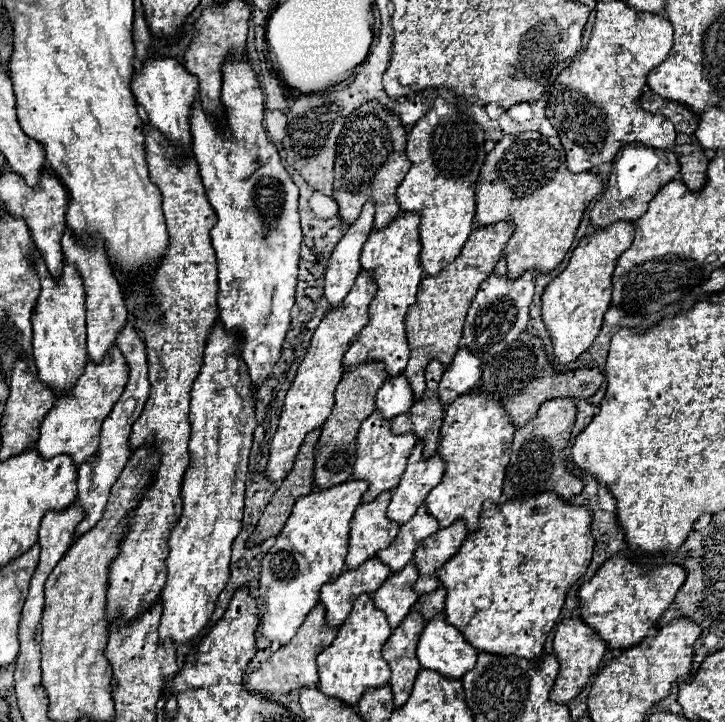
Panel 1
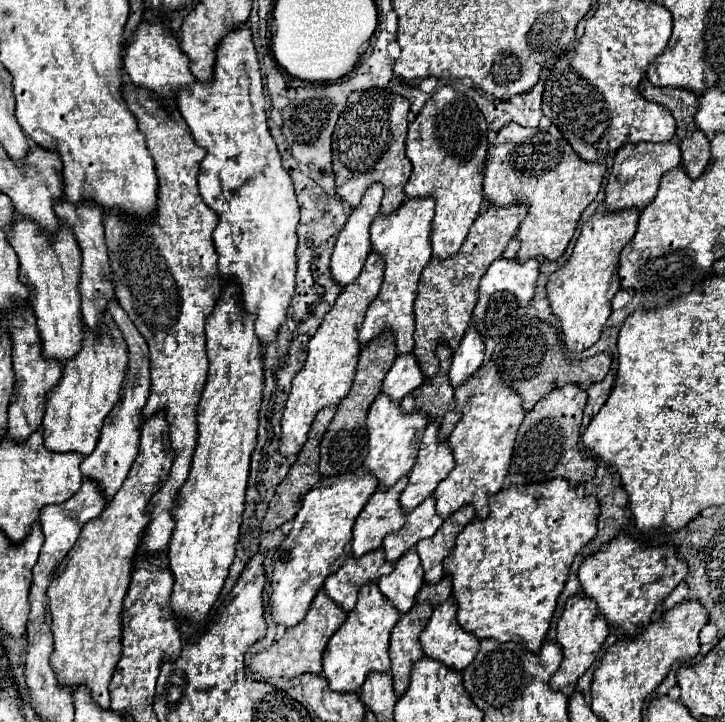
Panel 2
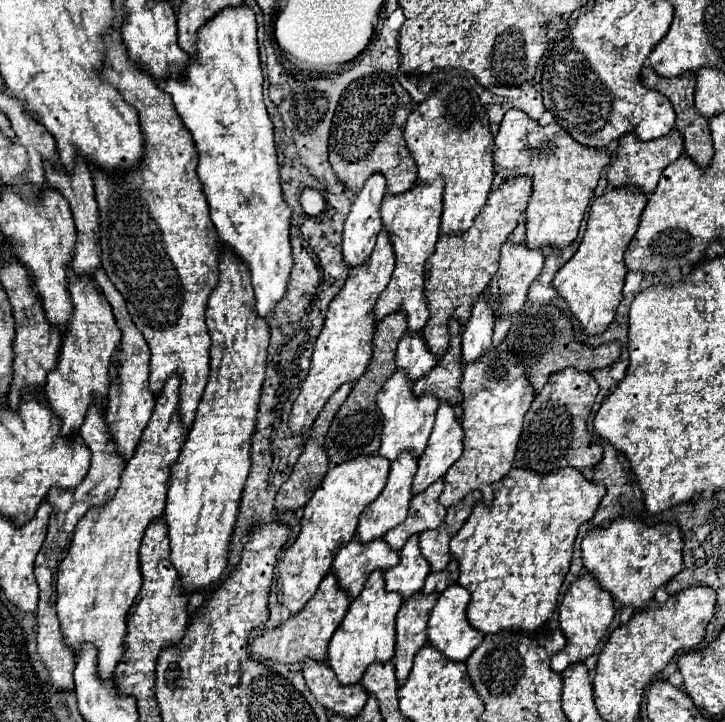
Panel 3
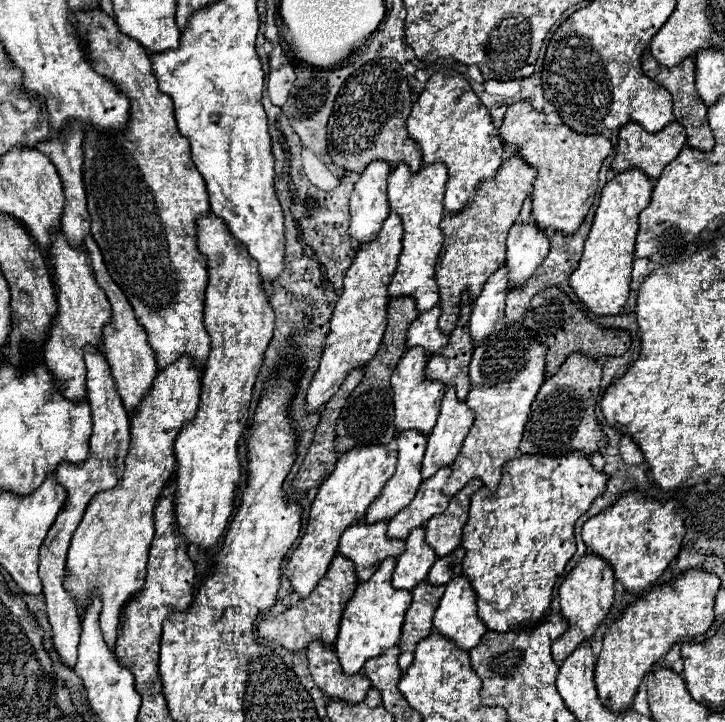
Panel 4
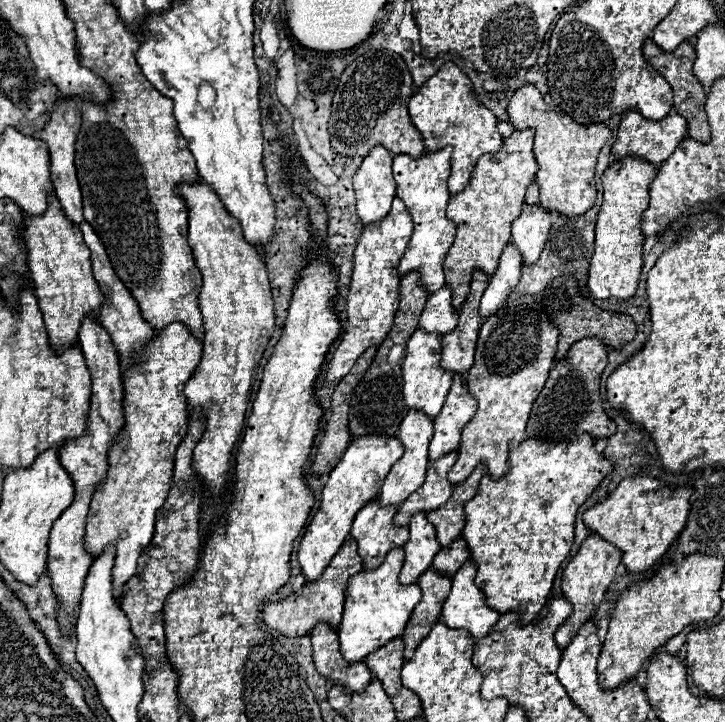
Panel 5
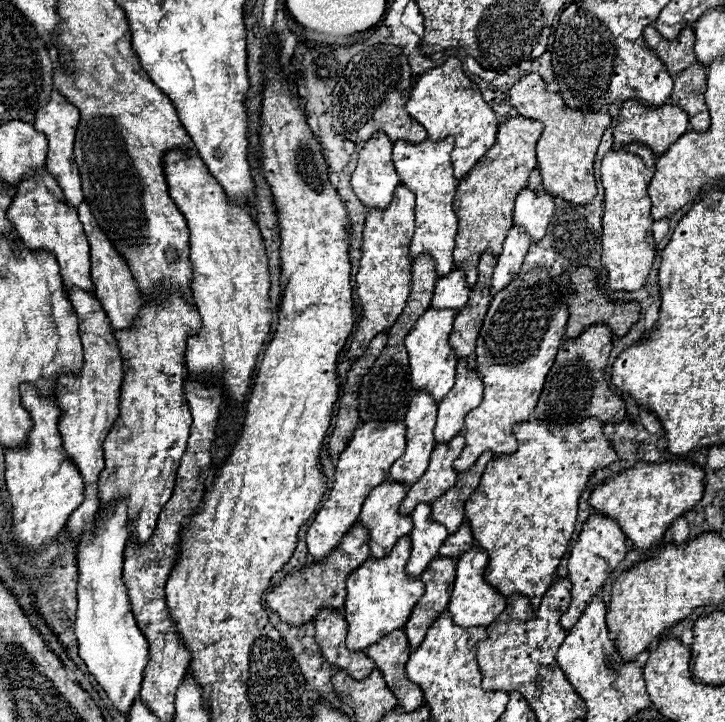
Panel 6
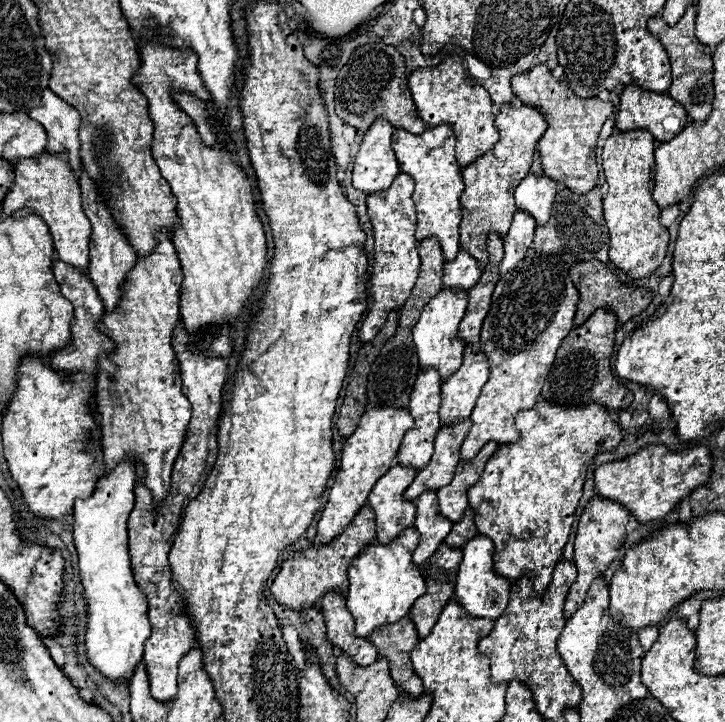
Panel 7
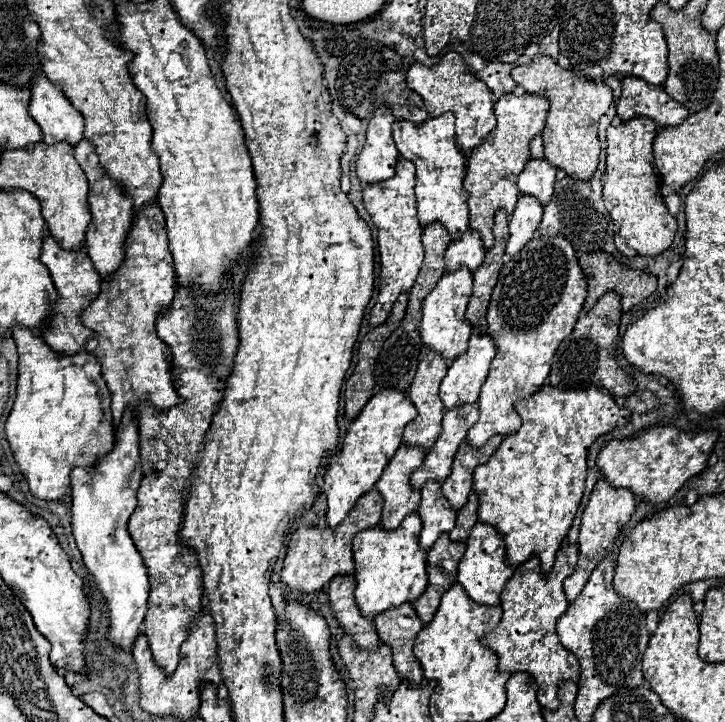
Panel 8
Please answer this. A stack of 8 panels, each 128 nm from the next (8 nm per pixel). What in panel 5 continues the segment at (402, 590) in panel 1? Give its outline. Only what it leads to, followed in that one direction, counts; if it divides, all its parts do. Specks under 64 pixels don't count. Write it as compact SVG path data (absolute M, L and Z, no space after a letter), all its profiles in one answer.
M418 512L410 520L410 540L404 544L406 550L406 560L400 570L400 582L402 584L414 584L420 574L424 574L434 560L434 554L442 548L436 538L434 526L426 522L426 514Z

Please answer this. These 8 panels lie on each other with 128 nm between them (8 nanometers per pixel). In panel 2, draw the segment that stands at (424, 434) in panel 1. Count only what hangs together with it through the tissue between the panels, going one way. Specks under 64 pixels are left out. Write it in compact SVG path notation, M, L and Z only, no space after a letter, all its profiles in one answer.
M448 344L438 346L438 358L440 358L438 374L432 380L426 380L414 392L410 392L406 398L402 398L400 406L408 414L426 410L430 418L442 418L440 438L448 438L448 434L454 430L454 424L460 418L460 412L456 410L454 404L454 388L448 376L452 362L452 350Z

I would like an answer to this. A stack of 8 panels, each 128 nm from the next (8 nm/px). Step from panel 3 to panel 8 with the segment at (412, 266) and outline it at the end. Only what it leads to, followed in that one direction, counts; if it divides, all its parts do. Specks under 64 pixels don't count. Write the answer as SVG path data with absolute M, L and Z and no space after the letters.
M446 112L436 118L428 118L422 124L408 120L396 120L392 126L398 152L416 164L416 198L420 224L442 222L452 240L458 240L468 230L468 192L462 188L466 176L466 156L456 142L454 114Z

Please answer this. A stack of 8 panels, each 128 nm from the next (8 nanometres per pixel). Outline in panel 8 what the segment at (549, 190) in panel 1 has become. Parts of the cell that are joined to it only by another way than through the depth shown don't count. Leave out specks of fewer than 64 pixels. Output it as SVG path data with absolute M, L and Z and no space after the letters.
M542 56L530 64L516 66L512 70L516 84L524 86L526 92L544 94L550 100L550 112L546 118L544 138L544 158L550 160L556 168L566 170L568 176L578 180L588 180L598 166L600 142L598 142L598 120L610 108L612 88L604 82L594 82L578 78L572 70L560 68L552 56Z

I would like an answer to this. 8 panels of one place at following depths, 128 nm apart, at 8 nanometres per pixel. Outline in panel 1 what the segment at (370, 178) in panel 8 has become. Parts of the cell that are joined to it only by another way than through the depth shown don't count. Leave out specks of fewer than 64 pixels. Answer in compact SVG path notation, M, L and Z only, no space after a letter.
M368 200L362 208L362 214L354 224L348 226L342 240L336 244L328 266L326 266L326 286L324 296L330 302L330 306L340 306L342 298L350 292L350 286L354 284L360 266L360 250L364 242L368 240L370 232L374 228L374 200Z

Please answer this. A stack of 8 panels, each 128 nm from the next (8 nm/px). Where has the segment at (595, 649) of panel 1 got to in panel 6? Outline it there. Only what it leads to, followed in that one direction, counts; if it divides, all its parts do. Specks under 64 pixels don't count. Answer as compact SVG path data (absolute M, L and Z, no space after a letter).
M590 514L586 518L582 532L578 534L578 540L570 550L570 560L568 560L568 578L572 580L572 602L566 614L562 614L560 618L560 624L564 630L568 630L570 624L578 622L590 598L600 592L602 584L606 582L610 572L624 560L626 552L628 552L626 536L614 518L606 518L604 514Z

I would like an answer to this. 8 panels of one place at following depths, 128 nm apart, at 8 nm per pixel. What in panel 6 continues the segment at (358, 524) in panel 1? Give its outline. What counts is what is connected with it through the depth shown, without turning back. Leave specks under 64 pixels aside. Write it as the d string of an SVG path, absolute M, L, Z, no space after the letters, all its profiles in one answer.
M420 390L414 394L408 412L406 412L406 452L392 464L390 480L404 482L412 486L424 472L434 448L434 414L436 414L436 400Z

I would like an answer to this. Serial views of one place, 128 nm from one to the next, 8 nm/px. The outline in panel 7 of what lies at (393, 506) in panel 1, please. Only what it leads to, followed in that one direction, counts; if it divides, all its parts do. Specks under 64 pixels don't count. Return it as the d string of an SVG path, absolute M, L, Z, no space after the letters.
M466 346L462 366L442 382L440 422L452 424L472 414L482 386L488 382L490 364L482 350Z

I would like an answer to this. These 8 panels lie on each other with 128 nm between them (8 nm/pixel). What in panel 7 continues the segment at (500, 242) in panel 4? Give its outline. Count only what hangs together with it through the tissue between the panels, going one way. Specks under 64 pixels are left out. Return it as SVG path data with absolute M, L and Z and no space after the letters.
M526 104L500 106L494 122L500 132L500 140L494 144L492 150L488 150L484 156L480 156L478 160L474 160L462 170L466 188L460 200L462 202L460 246L478 260L480 268L484 268L488 262L486 240L488 240L490 230L496 230L500 236L506 236L506 230L510 228L512 216L516 212L514 190L518 182L530 172L532 154L536 150L536 144L548 128L538 108L526 106Z

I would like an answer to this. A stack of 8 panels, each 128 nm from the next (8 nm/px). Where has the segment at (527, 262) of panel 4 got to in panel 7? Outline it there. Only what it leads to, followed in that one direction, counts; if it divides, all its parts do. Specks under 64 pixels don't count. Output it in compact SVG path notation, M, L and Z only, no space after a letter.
M528 174L516 188L516 206L520 210L526 210L536 218L538 224L546 222L550 218L552 202L556 194L556 182L548 176L540 174Z

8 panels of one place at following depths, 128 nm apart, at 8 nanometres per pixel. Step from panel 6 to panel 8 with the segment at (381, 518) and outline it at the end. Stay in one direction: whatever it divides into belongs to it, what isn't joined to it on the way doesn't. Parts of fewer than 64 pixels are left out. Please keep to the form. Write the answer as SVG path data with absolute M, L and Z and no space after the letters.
M402 444L392 462L384 468L380 480L376 482L378 492L384 498L382 510L382 526L384 528L398 528L400 522L418 510L420 506L420 490L412 490L410 476L418 466L422 466L426 450L422 446L408 446Z

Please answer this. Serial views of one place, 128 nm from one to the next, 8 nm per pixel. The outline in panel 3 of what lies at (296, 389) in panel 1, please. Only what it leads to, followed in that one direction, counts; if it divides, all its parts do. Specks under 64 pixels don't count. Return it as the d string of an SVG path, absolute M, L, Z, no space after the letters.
M386 230L378 234L378 242L370 254L370 258L362 266L354 266L346 278L346 284L338 292L338 296L330 302L324 328L314 344L314 356L312 366L306 376L306 382L302 384L302 392L298 400L292 404L290 414L290 430L292 434L306 432L318 414L322 412L328 398L346 382L356 382L368 368L368 362L372 358L372 338L376 332L376 318L374 318L374 304L388 284L392 272L396 266L394 248L390 242L390 236Z

